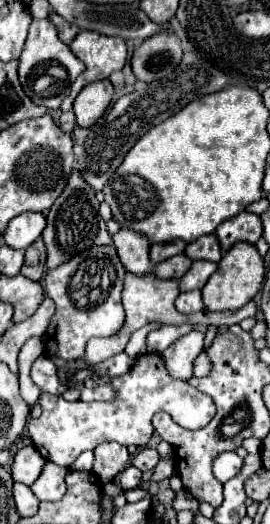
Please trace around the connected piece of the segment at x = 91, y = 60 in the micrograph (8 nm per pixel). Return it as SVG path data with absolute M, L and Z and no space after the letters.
M80 31L70 43L72 53L86 65L84 73L72 85L70 95L62 103L62 111L70 111L76 95L90 83L110 77L110 73L120 71L126 63L126 43L120 37L106 37L94 31Z

